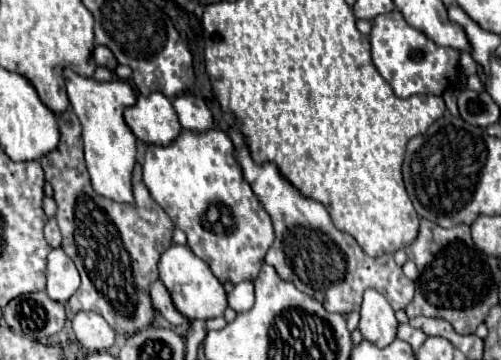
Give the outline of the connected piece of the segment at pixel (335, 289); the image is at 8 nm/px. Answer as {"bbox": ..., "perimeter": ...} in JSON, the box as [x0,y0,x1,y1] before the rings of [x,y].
{"bbox":[229,129,415,315],"perimeter":[[[229,129],[229,137],[235,145],[235,157],[243,169],[245,181],[273,221],[275,241],[267,251],[265,263],[275,267],[283,281],[291,281],[299,291],[317,299],[329,313],[347,315],[359,311],[363,291],[369,287],[383,293],[395,311],[405,309],[411,303],[415,285],[403,275],[401,267],[397,267],[393,255],[369,257],[349,233],[343,233],[333,225],[327,209],[319,201],[301,195],[299,189],[281,175],[275,163],[255,165],[245,137],[239,131]]]}

